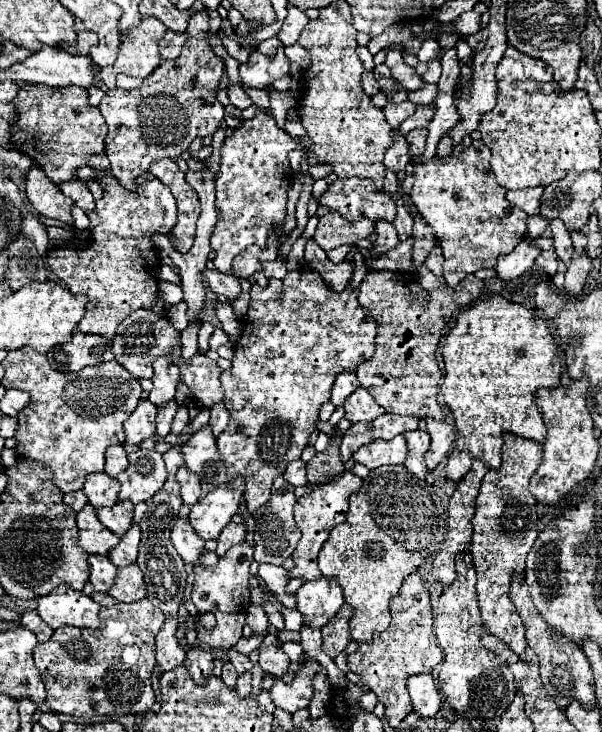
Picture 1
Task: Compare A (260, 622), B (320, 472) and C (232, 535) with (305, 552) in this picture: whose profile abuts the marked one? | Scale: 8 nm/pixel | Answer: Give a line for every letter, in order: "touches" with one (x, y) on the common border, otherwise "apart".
A: apart
B: touches (331, 480)
C: apart

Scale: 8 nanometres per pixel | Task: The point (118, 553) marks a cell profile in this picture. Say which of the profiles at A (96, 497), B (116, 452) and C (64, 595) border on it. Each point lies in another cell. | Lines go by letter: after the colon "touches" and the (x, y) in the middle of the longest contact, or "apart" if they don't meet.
A: apart
B: apart
C: apart

